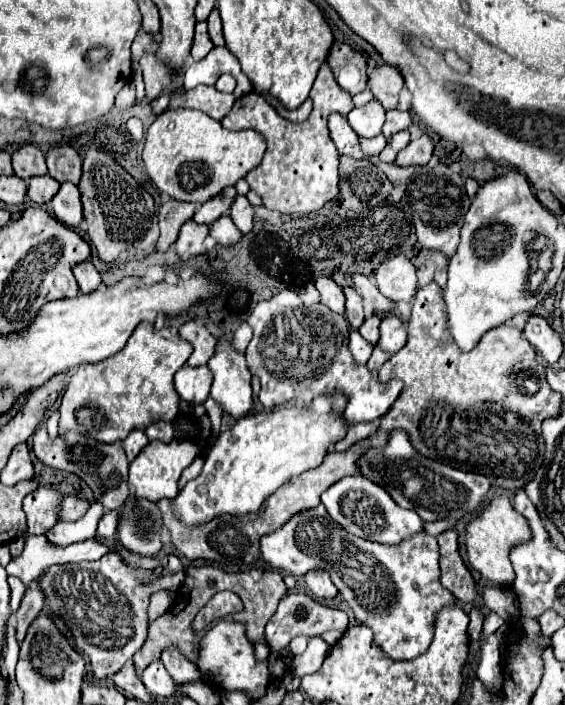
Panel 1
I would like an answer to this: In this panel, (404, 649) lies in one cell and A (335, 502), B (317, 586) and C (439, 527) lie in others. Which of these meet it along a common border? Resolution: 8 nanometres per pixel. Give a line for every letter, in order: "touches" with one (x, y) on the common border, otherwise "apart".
A: touches (343, 526)
B: touches (329, 576)
C: touches (429, 533)

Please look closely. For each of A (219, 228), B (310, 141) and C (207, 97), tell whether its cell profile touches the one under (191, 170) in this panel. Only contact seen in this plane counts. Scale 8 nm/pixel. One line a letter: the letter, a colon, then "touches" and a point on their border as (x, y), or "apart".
A: apart
B: touches (247, 129)
C: touches (197, 110)

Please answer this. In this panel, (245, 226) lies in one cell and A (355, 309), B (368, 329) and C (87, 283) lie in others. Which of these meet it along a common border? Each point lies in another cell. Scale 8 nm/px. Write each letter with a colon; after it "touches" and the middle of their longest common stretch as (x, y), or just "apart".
A: apart
B: apart
C: apart

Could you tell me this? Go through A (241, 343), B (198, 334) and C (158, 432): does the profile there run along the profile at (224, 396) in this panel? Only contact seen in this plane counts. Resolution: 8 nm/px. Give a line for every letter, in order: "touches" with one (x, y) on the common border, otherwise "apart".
A: touches (235, 347)
B: touches (213, 353)
C: apart

